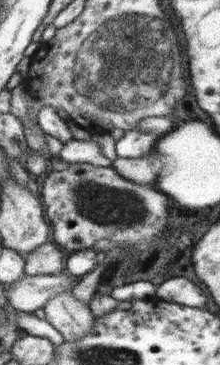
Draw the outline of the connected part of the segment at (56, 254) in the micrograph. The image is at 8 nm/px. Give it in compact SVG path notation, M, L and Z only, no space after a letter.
M56 243L42 244L28 254L25 259L25 275L53 275L65 272L67 253Z

